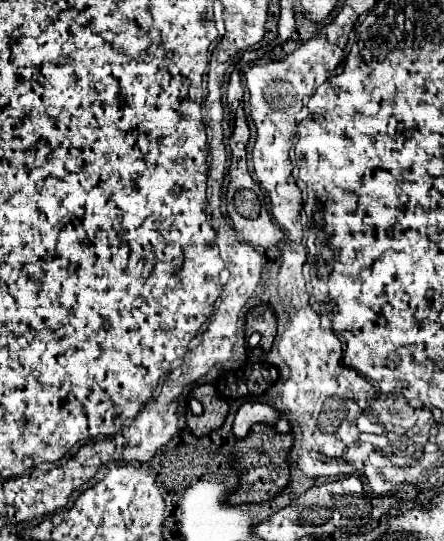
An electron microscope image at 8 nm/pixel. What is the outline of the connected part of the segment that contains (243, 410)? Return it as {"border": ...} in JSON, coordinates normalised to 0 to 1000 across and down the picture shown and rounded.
{"border":[[[547,743],[525,776],[525,802],[534,810],[552,810],[570,784],[592,780],[592,784],[619,787],[628,776],[642,776],[642,773],[628,769],[628,762],[619,754],[588,743]]]}

